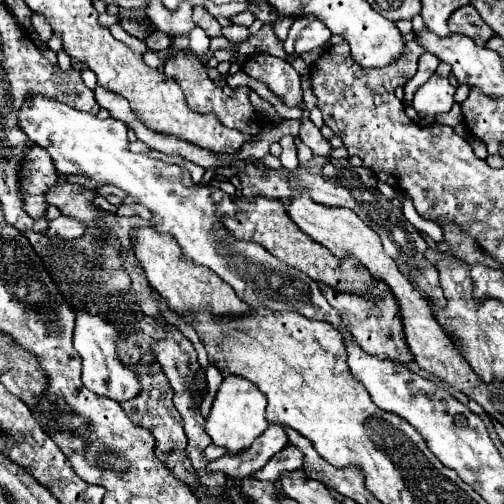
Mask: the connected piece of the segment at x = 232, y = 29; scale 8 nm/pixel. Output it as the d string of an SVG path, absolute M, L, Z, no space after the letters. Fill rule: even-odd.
M238 24L222 28L222 34L232 42L246 42L250 38L250 30L246 26L238 26Z

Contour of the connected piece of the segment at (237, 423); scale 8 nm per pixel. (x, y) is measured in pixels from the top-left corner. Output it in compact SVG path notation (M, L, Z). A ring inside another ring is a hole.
M224 376L204 428L210 434L212 444L224 448L228 454L240 454L248 450L254 444L254 440L258 440L258 436L262 436L268 428L266 396L250 380L244 380L242 376Z

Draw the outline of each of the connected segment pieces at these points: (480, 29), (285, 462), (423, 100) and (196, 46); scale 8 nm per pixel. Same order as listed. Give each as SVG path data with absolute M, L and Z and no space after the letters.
M472 4L456 10L448 18L448 28L454 34L464 34L464 36L472 38L478 46L484 46L494 36L492 28L488 24L484 24L484 20L476 12L476 8L472 8Z
M284 446L280 454L276 454L262 470L258 470L252 478L256 480L268 480L268 482L280 482L280 478L288 472L302 468L302 454L294 446Z
M434 74L426 84L416 90L412 106L418 114L424 114L428 118L446 114L454 106L454 90L456 88L448 82L448 78Z
M194 28L190 32L190 46L188 46L188 54L194 54L198 58L204 58L210 50L210 38L206 36L206 32L202 28Z

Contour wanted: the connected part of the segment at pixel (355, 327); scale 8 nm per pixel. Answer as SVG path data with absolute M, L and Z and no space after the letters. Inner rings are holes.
M376 280L376 288L372 290L372 294L368 298L358 296L358 294L342 294L332 288L322 288L322 292L324 292L326 300L340 312L340 316L342 316L344 324L348 326L350 334L354 336L354 340L368 354L374 354L378 358L390 358L390 360L402 362L402 364L412 360L412 352L404 344L404 332L402 332L402 324L400 324L398 304L384 282Z

